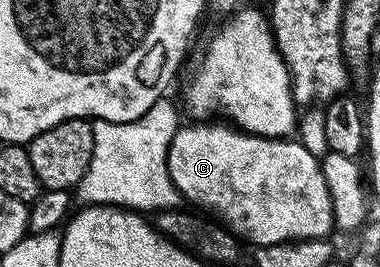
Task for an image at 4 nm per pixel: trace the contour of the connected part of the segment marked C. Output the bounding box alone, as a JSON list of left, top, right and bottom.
[168,120,335,246]

